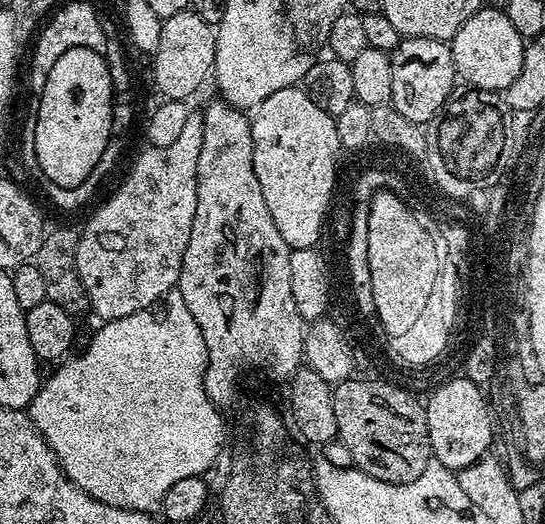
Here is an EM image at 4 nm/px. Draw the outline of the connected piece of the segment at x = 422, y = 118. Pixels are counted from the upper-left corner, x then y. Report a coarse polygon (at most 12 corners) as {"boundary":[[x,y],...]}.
{"boundary":[[403,38],[390,51],[390,105],[427,124],[457,75],[450,45]]}

